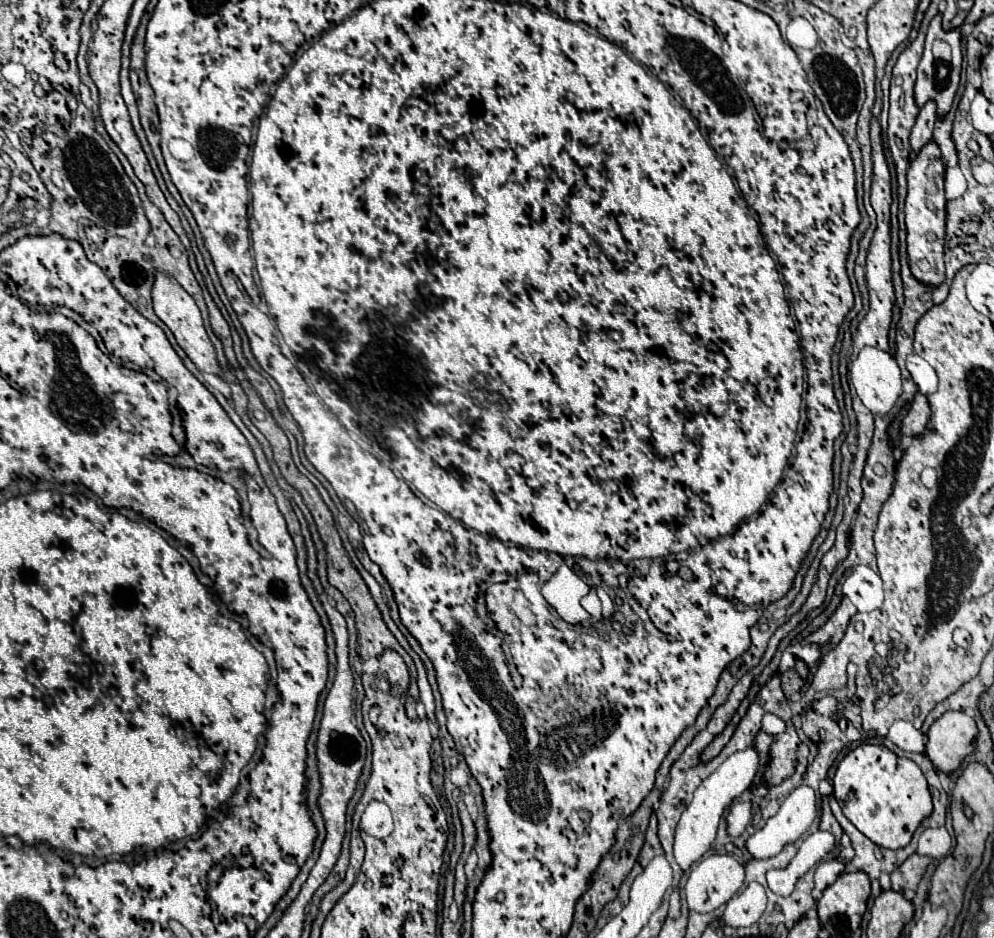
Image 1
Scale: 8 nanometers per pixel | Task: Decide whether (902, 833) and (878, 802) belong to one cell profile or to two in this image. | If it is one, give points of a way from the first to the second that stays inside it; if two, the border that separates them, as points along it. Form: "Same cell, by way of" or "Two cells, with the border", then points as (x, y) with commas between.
Same cell, by way of (889, 816)

